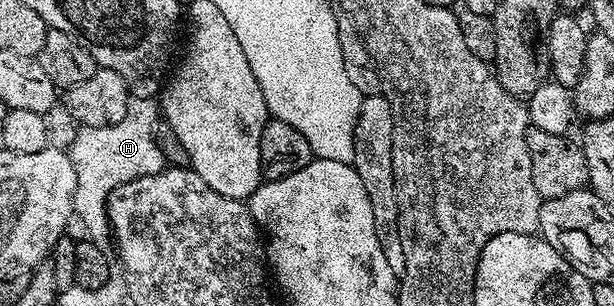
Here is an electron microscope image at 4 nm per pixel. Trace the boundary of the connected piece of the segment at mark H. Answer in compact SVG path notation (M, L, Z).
M130 97L127 116L119 124L103 128L82 126L76 132L73 143L67 146L71 164L75 168L75 196L73 212L83 225L89 229L88 237L93 240L108 239L109 193L123 182L130 182L139 176L157 174L166 169L167 163L159 144L155 140L155 124L159 120L159 106L152 98Z

